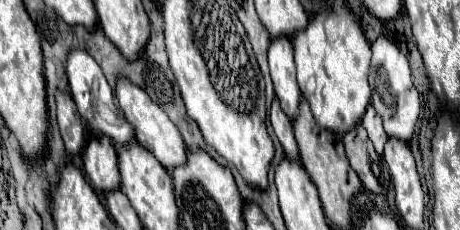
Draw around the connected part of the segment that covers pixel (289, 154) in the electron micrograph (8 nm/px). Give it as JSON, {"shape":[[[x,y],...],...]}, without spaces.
{"shape":[[[274,99],[272,107],[270,107],[270,123],[272,123],[272,129],[274,129],[276,137],[280,139],[282,147],[284,147],[286,159],[298,159],[298,145],[296,145],[296,139],[294,139],[292,121],[280,109],[278,99]]]}

